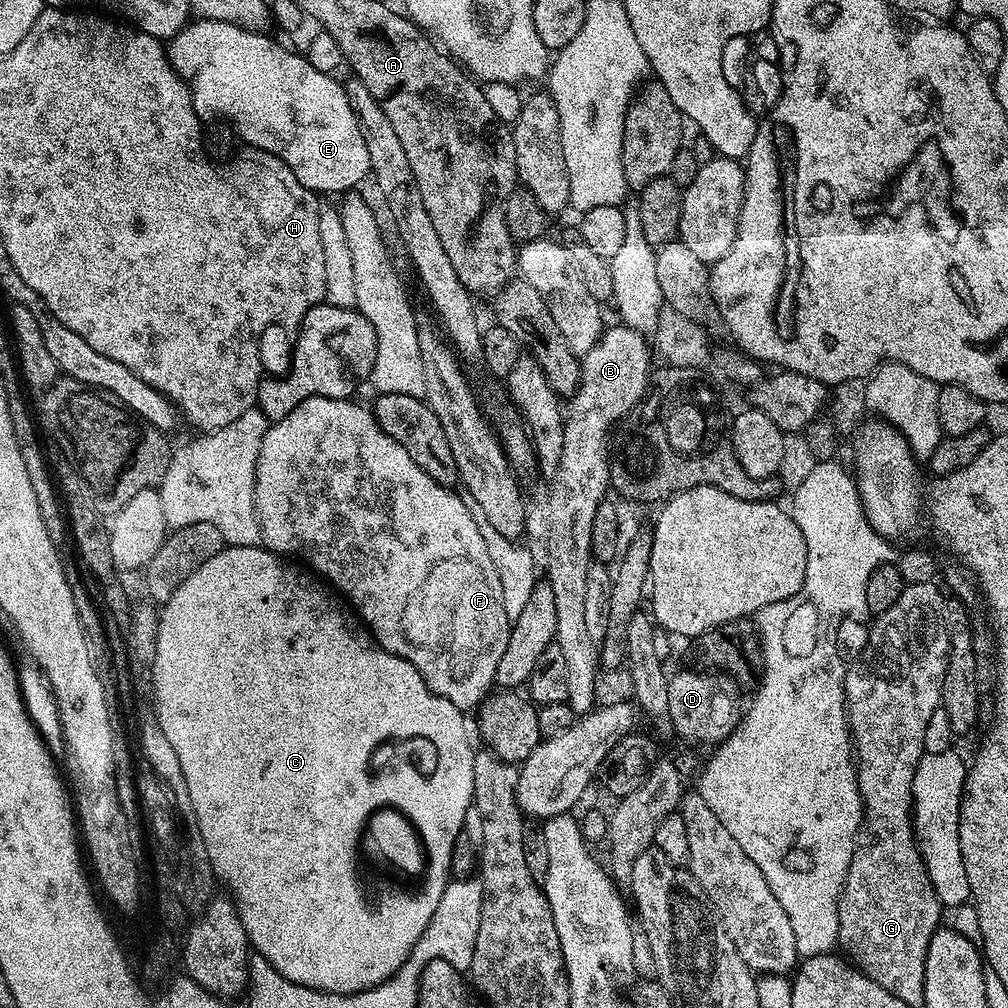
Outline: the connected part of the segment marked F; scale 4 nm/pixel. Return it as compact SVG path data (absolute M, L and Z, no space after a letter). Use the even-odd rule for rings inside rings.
M311 396L298 402L298 406L294 406L294 410L286 414L286 418L269 423L266 438L262 438L262 450L258 450L254 482L256 517L260 523L260 539L263 547L285 558L301 556L305 560L303 563L313 573L323 577L351 605L357 617L372 633L372 637L391 656L410 662L410 666L414 666L418 674L422 674L428 689L454 702L454 706L462 710L479 709L489 693L493 691L498 662L506 650L510 631L510 621L506 618L506 606L502 602L502 585L498 582L498 570L494 570L492 561L493 549L488 549L488 544L480 533L481 521L474 515L465 497L455 496L451 487L434 482L434 478L430 478L430 474L426 474L426 470L422 470L422 466L418 466L418 462L414 462L414 458L410 458L410 454L406 454L406 450L398 446L394 438L390 438L390 434L380 429L376 417L372 415L371 407L363 408L362 405L355 404L356 402L352 398L339 400L325 396Z

